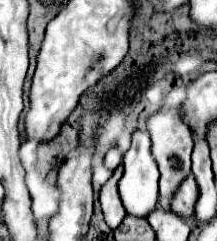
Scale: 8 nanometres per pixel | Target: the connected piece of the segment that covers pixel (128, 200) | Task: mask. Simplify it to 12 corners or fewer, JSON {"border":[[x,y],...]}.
{"border":[[147,129],[123,155],[119,195],[129,215],[155,211],[159,171]]}

